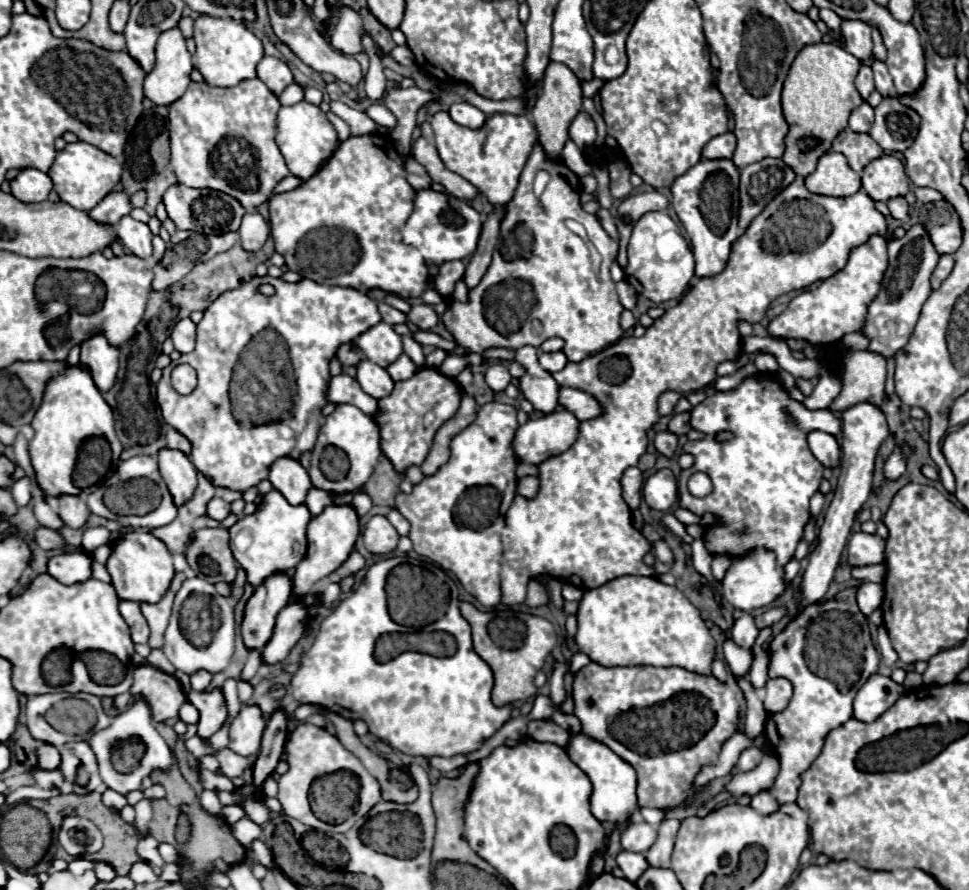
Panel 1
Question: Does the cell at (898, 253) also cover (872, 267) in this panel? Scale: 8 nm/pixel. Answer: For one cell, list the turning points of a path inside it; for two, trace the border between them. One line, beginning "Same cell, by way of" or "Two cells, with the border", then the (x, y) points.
Two cells, with the border (862, 331), (867, 321), (869, 306), (880, 292), (881, 284), (888, 268), (889, 238)

